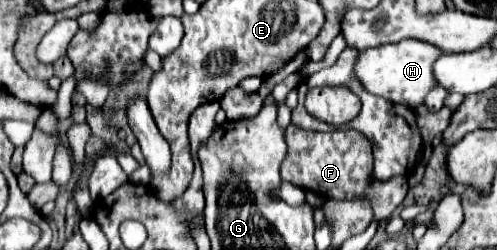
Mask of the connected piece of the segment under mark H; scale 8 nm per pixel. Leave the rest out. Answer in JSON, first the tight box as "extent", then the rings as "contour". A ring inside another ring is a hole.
{"extent":[355,39,443,107],"contour":[[[403,39],[399,43],[373,47],[359,51],[359,59],[355,65],[355,73],[359,75],[361,83],[371,91],[373,95],[379,95],[387,101],[401,103],[405,107],[419,107],[427,93],[437,87],[435,75],[433,75],[433,63],[443,55],[443,51],[427,41],[421,39]]]}

